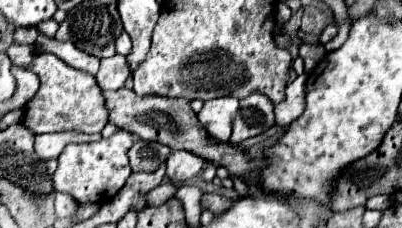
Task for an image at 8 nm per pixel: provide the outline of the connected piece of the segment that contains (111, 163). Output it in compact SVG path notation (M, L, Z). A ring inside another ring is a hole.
M118 129L112 137L100 139L96 143L68 145L58 157L58 169L54 173L54 189L72 195L78 203L104 205L112 201L132 173L128 163L128 149L132 143L134 135L130 131Z

